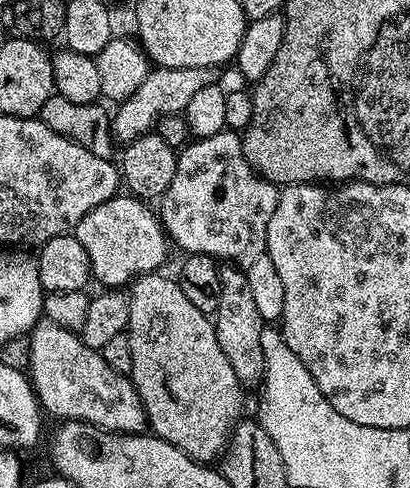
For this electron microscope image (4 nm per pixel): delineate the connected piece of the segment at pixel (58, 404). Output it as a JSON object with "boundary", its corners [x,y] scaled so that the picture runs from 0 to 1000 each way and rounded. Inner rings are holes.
{"boundary":[[[100,654],[68,684],[68,770],[100,836],[137,859],[210,863],[268,887],[356,885],[354,836],[334,795],[307,766],[261,752],[244,721],[212,711],[195,689],[117,654]]]}

